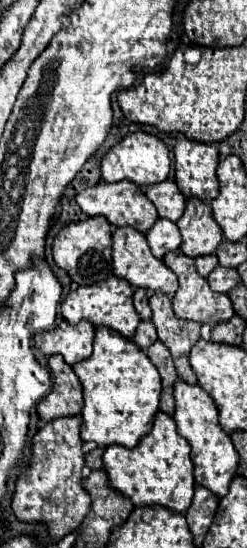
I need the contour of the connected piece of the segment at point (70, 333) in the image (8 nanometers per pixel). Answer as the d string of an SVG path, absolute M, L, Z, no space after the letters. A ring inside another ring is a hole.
M78 322L68 324L66 328L40 332L34 336L34 344L46 356L62 354L64 360L72 366L80 360L86 360L92 354L94 326L90 322Z

